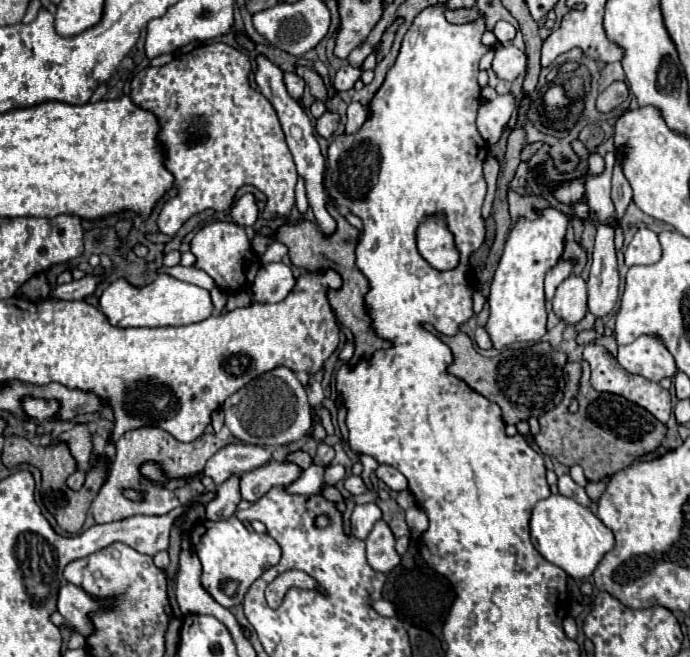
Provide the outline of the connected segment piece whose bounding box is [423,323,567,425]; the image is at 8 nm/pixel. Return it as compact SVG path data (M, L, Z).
M428 323L423 324L423 327L445 341L453 351L455 361L449 367L449 373L463 379L471 389L485 395L489 401L497 403L507 423L517 425L519 421L527 421L533 415L539 417L541 413L547 413L561 403L567 385L567 355L561 349L553 349L547 341L535 341L517 349L503 349L503 353L497 357L483 357L473 349L471 339L463 331L447 337Z

